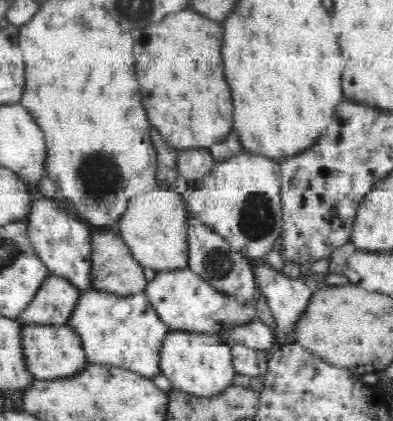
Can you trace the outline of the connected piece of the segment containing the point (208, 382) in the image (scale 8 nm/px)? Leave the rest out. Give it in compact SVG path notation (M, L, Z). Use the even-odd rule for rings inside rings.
M169 329L160 351L160 373L168 377L174 387L182 392L197 397L211 397L233 386L236 370L233 365L232 349L221 338Z

